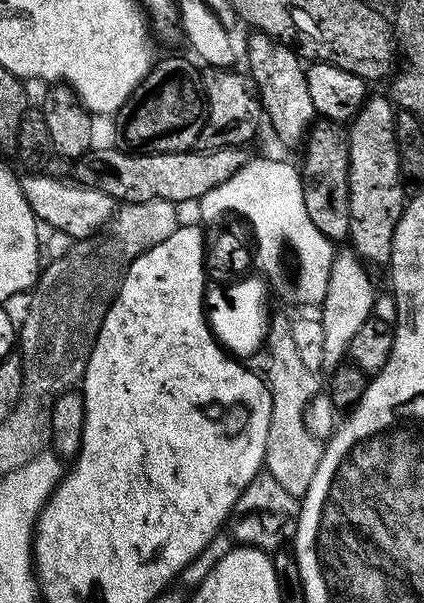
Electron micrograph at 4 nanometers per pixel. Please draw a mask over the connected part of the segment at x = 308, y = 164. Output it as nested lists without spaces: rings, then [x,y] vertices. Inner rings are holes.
[[[316,121],[307,134],[307,140],[301,153],[303,153],[301,174],[305,212],[309,212],[309,220],[313,220],[317,232],[330,238],[332,243],[339,244],[339,241],[342,238],[344,241],[351,232],[349,228],[349,144],[347,143],[347,130],[338,122]]]

